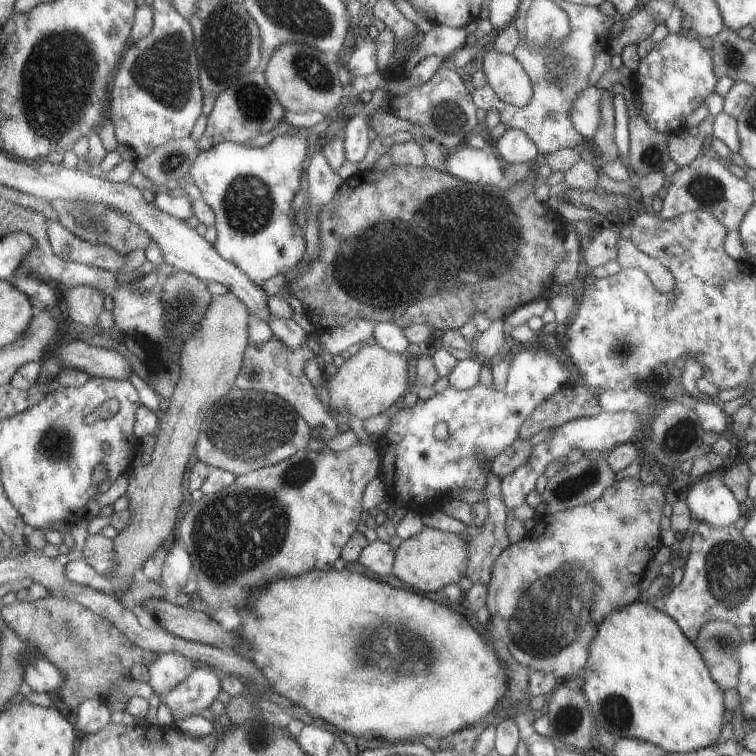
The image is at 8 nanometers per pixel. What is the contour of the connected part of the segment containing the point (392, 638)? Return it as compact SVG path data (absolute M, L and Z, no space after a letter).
M332 568L325 572L311 570L307 574L297 576L297 578L285 578L285 582L277 580L269 588L257 590L253 594L253 602L251 602L249 610L241 612L241 616L239 616L241 626L235 630L227 630L225 626L221 626L217 621L211 619L207 609L200 608L198 605L181 607L163 598L149 598L142 603L141 608L147 610L159 626L175 636L193 642L209 644L209 646L221 646L223 644L223 646L237 651L237 654L253 660L261 673L261 677L258 677L261 680L261 685L267 684L271 686L270 690L275 690L275 692L287 696L292 703L303 706L313 718L325 720L325 722L335 726L337 730L357 737L360 744L366 744L373 738L381 741L387 740L390 743L392 741L415 741L419 736L425 735L433 738L444 738L453 734L453 732L457 732L457 730L461 730L461 728L465 728L465 726L477 724L483 716L487 716L497 706L497 702L507 691L505 664L495 654L493 646L485 638L481 638L481 634L477 630L473 630L461 614L441 605L438 601L421 596L421 593L415 594L415 592L409 592L406 589L391 587L387 583L347 571L345 568L341 571Z

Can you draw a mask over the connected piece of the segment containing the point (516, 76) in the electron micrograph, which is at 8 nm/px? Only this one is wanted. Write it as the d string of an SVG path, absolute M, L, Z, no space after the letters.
M491 49L481 56L481 72L487 80L487 87L495 93L495 96L506 104L524 106L531 97L531 84L518 60L513 55L496 52Z

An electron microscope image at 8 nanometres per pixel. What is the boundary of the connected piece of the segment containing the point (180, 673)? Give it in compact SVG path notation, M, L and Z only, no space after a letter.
M159 653L157 660L147 667L147 681L151 683L158 697L163 698L165 694L171 694L171 690L183 684L191 676L196 665L196 662L182 654Z

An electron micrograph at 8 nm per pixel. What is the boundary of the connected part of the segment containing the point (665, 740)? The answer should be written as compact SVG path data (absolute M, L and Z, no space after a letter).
M633 601L623 608L617 608L615 612L607 614L601 624L597 626L597 632L589 644L589 650L587 650L587 660L582 666L582 670L579 673L579 686L585 695L585 700L588 704L589 712L594 720L595 724L603 728L609 734L617 734L621 738L627 737L630 739L643 740L643 742L651 742L653 746L665 750L667 753L689 753L707 746L713 746L713 744L722 741L726 735L725 728L722 728L723 722L721 722L721 716L723 716L723 696L724 691L713 682L707 667L697 649L694 647L694 643L687 640L683 636L683 632L672 618L669 618L666 614L655 610L649 602L643 603Z

